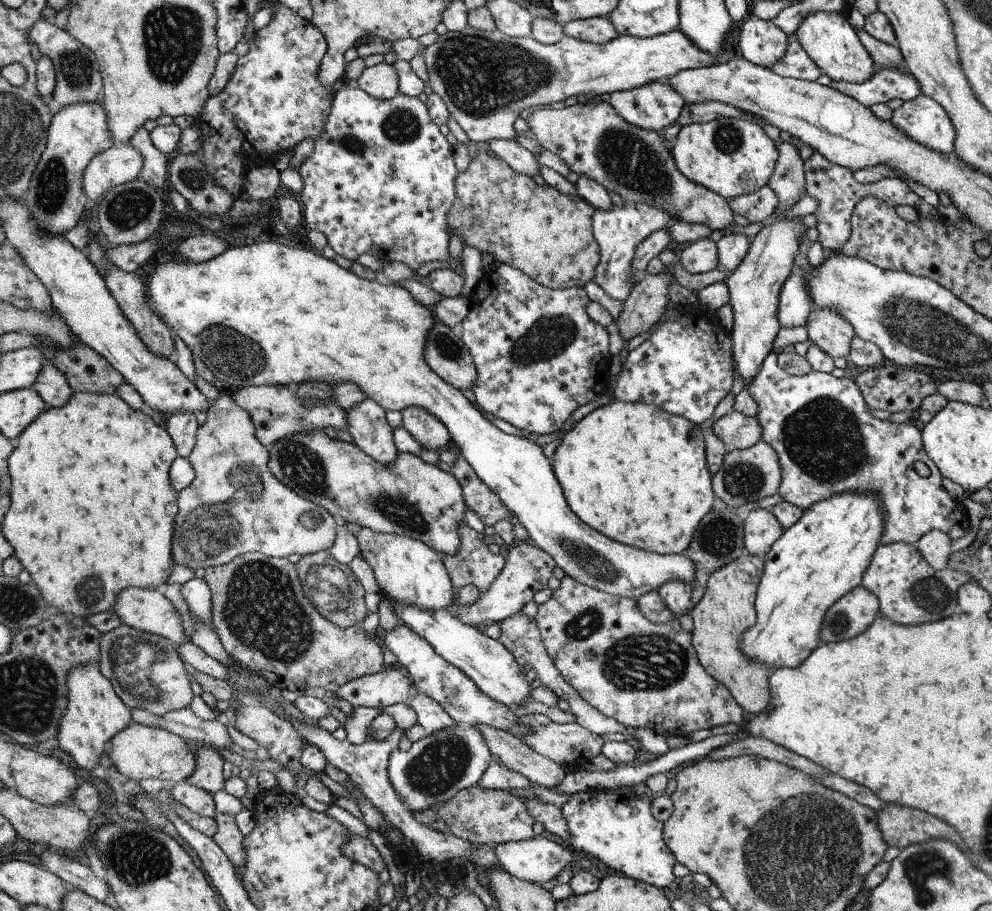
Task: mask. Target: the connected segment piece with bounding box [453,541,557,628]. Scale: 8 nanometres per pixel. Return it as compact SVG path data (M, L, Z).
M528 541L516 542L508 552L504 568L490 583L489 589L482 593L473 605L455 606L453 612L461 621L479 628L498 624L501 620L519 613L525 604L533 600L536 592L548 587L548 579L553 576L555 566L557 564L553 557L547 555L541 548L536 548Z

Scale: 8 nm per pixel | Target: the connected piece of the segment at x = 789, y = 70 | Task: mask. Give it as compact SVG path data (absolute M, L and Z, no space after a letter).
M796 33L789 34L786 54L780 61L774 62L768 68L781 77L792 77L807 81L818 80L822 75L820 68L801 47Z

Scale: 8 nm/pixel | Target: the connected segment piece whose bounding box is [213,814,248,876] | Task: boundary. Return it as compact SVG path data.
M216 814L213 817L217 824L213 839L233 862L236 876L238 876L237 870L248 863L248 854L244 848L244 836L240 833L234 817L235 815L231 814Z

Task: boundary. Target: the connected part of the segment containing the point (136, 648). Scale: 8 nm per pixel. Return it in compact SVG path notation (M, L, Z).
M122 623L102 635L99 669L110 680L116 694L130 708L143 708L154 715L183 709L194 697L191 680L180 658L178 644Z

